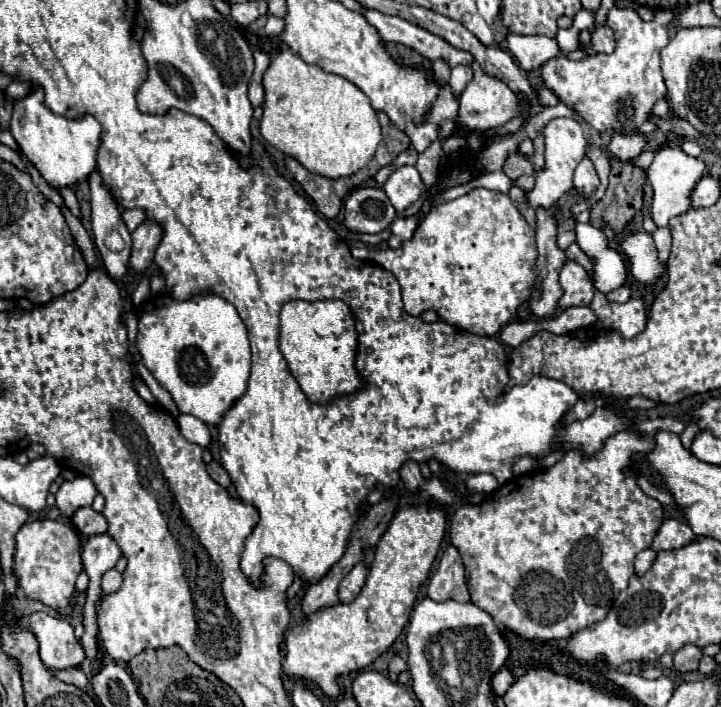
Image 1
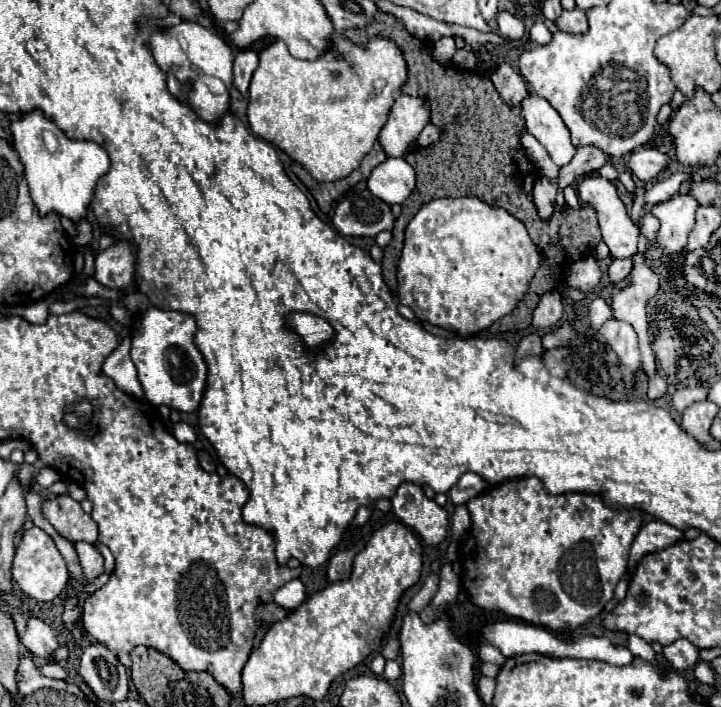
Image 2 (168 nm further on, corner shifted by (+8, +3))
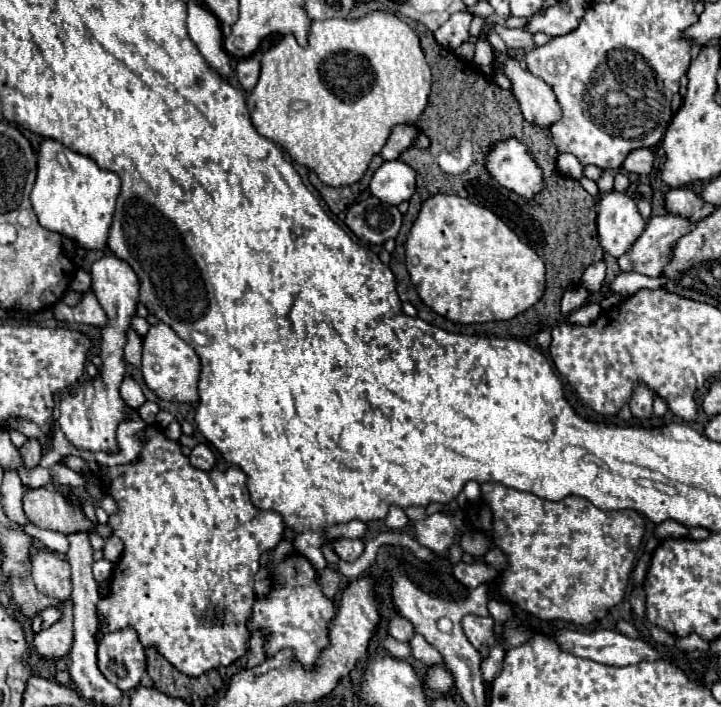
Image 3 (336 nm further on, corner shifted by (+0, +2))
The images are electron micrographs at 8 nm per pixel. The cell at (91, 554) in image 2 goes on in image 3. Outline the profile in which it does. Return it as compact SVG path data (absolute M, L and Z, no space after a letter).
M97 560L97 562L93 564L93 576L95 576L97 582L109 580L111 574L113 574L113 564L111 564L111 562L107 562L107 560Z

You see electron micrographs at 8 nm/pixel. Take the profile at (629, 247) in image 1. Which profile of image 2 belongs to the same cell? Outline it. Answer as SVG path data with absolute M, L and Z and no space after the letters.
M587 175L583 179L579 179L577 183L577 191L579 191L579 197L583 203L591 205L595 211L597 211L597 221L599 221L599 229L601 229L601 235L603 235L603 241L605 245L609 247L611 255L615 259L625 259L625 257L631 257L635 255L637 251L637 241L639 241L639 229L633 225L633 221L629 219L627 211L625 211L625 205L623 201L619 199L617 195L617 187L603 179L601 175Z

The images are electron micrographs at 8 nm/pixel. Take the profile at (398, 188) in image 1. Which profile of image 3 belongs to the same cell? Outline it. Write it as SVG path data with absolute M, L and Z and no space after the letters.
M401 160L385 162L373 174L369 188L379 200L397 206L397 204L401 204L413 196L413 192L415 192L415 170Z

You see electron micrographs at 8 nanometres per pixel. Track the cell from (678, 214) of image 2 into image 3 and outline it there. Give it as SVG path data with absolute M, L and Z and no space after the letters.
M655 216L649 218L645 232L637 238L631 252L621 256L619 268L623 272L639 272L645 276L661 276L663 268L671 262L673 246L685 236L693 224L683 216Z

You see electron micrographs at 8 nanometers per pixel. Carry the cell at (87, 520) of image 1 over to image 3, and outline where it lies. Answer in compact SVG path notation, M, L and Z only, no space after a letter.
M37 488L27 490L23 496L23 508L31 524L47 530L55 530L59 534L75 534L75 532L97 532L103 538L111 536L111 528L107 524L91 522L81 504L69 500L57 490Z

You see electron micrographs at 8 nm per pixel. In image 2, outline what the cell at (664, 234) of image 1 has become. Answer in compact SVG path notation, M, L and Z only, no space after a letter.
M640 232L638 241L638 250L635 255L635 267L631 271L631 285L617 291L611 299L611 311L613 311L613 317L619 319L619 321L625 321L629 323L637 337L639 337L639 351L641 351L641 365L643 365L643 371L649 375L649 399L655 401L659 397L663 397L667 393L667 383L661 375L657 375L657 369L655 369L655 359L653 359L653 351L649 347L649 335L647 335L647 303L651 297L655 297L655 293L659 291L659 283L657 283L657 275L653 273L653 269L647 265L645 261L644 253L646 250L647 239Z

